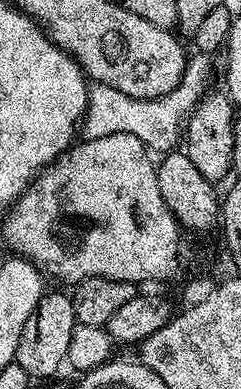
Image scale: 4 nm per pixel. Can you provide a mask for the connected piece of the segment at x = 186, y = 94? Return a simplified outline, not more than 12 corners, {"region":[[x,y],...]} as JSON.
{"region":[[191,54],[170,93],[88,91],[84,139],[130,133],[173,150],[206,93],[211,56]]}

